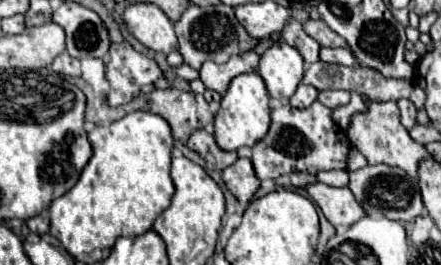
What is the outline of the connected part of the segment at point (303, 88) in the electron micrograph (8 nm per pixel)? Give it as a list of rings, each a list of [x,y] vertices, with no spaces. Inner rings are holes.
[[[299,85],[295,95],[291,97],[291,105],[297,107],[297,109],[303,109],[303,107],[309,107],[313,101],[317,101],[317,95],[319,91],[315,87],[309,87],[309,85]]]

